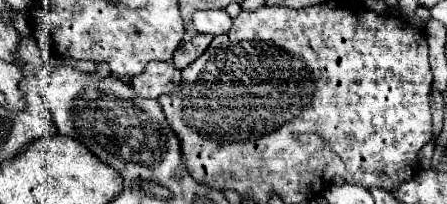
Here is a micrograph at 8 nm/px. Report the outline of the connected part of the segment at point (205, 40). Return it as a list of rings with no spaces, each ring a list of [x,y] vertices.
[[[198,33],[192,41],[182,43],[182,45],[178,47],[178,51],[174,53],[172,63],[174,63],[178,69],[184,69],[186,65],[190,65],[192,61],[196,61],[196,59],[208,49],[210,41],[212,41],[210,35],[200,35],[200,33]]]

